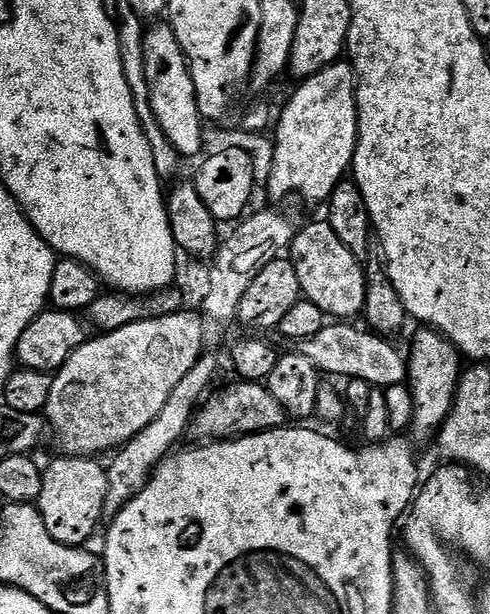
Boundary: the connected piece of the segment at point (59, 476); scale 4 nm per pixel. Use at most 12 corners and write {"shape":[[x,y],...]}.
{"shape":[[92,456],[43,467],[38,509],[58,544],[100,526],[107,469]]}

